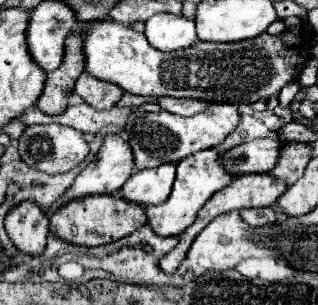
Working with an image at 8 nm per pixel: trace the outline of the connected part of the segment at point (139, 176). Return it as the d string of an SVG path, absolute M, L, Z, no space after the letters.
M162 164L152 170L132 174L122 186L122 198L134 204L162 204L172 190L176 164Z

